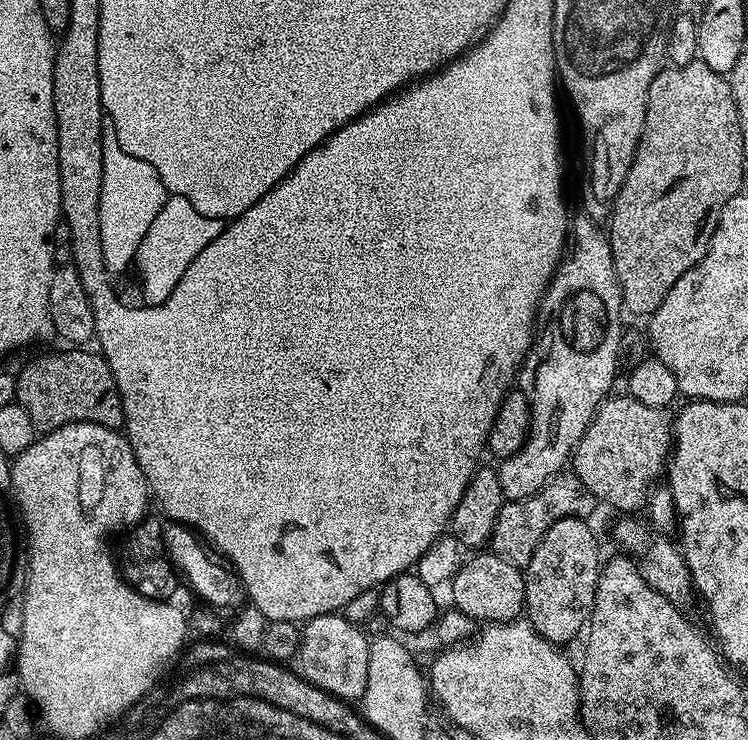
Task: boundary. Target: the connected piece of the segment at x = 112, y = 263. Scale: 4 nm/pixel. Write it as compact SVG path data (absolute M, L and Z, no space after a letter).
M108 126L102 138L102 190L98 198L98 227L102 230L102 258L104 269L109 274L124 272L136 263L136 251L146 237L151 222L157 217L159 210L169 198L168 188L158 178L158 170L150 166L150 162L142 162L142 158L134 158L134 154L126 154L118 142L118 134Z

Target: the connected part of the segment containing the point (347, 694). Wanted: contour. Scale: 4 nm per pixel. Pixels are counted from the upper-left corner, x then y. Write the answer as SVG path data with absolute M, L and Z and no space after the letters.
M344 614L316 616L307 621L300 634L300 675L314 686L337 696L339 700L359 701L366 690L371 654L369 637L365 629L360 628L355 628Z

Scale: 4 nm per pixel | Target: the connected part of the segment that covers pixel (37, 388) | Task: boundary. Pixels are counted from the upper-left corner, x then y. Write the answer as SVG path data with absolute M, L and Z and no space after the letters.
M80 346L68 351L72 352L40 356L24 369L19 369L16 403L24 407L26 414L30 414L34 426L41 433L61 428L63 424L97 424L103 428L123 429L122 398L107 360L99 351L84 352L88 350Z

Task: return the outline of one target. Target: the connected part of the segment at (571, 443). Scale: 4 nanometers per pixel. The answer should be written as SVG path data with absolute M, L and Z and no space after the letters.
M583 214L577 216L577 220L575 217L570 228L574 237L570 251L561 259L560 267L553 276L544 299L540 301L532 346L528 349L528 356L521 364L518 373L519 391L524 392L530 402L532 428L528 432L528 440L522 446L522 450L518 450L510 458L499 461L496 468L505 501L530 498L538 494L542 486L549 484L558 472L565 471L577 442L582 438L582 434L586 434L590 422L596 416L597 408L613 391L612 379L618 375L616 355L618 338L622 331L622 323L620 324L622 301L620 283L612 265L612 245L609 237L605 233L603 236L596 229L599 227L587 216Z

